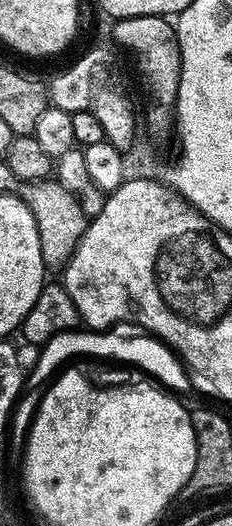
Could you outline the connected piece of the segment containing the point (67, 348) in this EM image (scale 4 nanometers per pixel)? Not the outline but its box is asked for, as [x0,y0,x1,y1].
[26,324,191,394]

